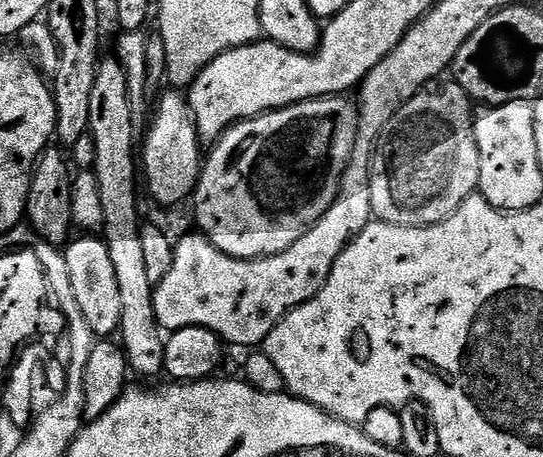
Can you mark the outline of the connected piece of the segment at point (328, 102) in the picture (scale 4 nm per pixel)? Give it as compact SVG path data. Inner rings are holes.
M330 94L324 98L310 98L304 102L298 102L292 106L286 106L280 110L271 110L268 114L258 114L255 118L247 118L244 122L237 122L227 129L219 141L210 147L211 155L206 155L199 172L199 185L195 187L193 203L195 202L195 218L199 221L198 229L204 238L207 238L221 252L225 252L234 258L268 258L277 252L285 252L299 239L299 237L317 220L325 216L325 212L333 204L333 200L339 191L339 181L345 172L345 168L351 159L351 153L355 147L355 135L357 133L357 106L350 97Z

